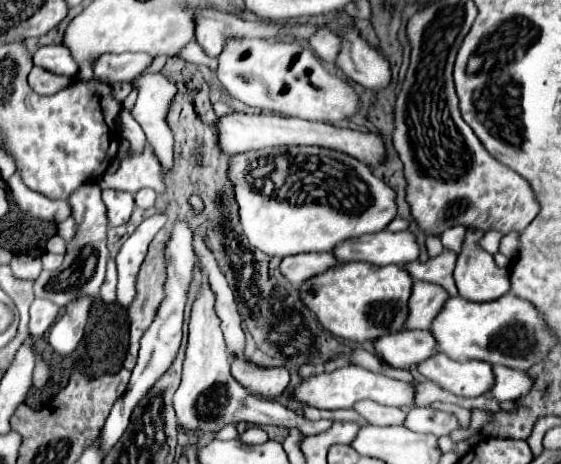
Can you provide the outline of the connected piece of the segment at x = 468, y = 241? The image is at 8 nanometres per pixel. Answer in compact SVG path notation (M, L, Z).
M476 229L466 233L462 253L458 255L454 269L454 281L458 293L464 299L476 303L500 299L510 291L508 269L500 269L494 263L494 257L478 247L478 239L482 235L484 233Z

